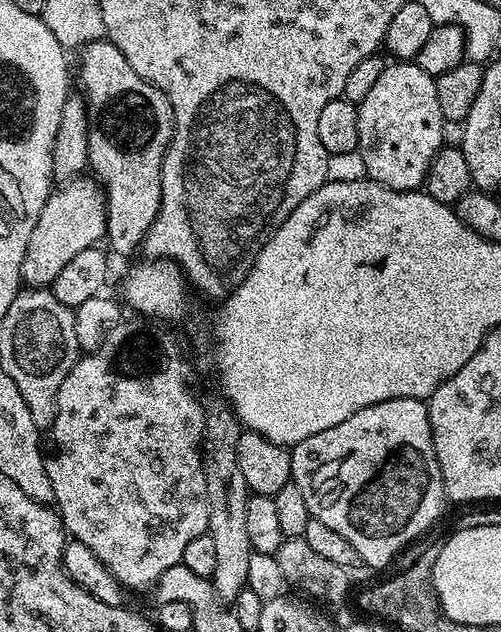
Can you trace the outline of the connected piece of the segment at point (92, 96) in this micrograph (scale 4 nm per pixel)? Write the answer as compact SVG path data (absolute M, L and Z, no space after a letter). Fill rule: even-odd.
M109 41L88 42L81 48L82 64L79 65L78 71L76 67L76 83L80 88L80 94L86 100L86 112L88 113L88 121L90 128L88 129L88 153L90 161L89 170L97 175L106 193L106 239L110 243L109 250L115 251L118 255L130 255L134 251L134 246L141 244L146 238L148 229L156 221L156 217L162 208L162 166L164 165L164 157L166 150L170 148L170 138L174 136L174 114L170 108L169 101L164 97L164 93L160 93L160 89L156 89L148 81L144 81L144 77L140 77L136 73L136 69L132 69L132 65L128 65L128 61L124 61L124 53L120 53L120 49L116 49L116 45Z

